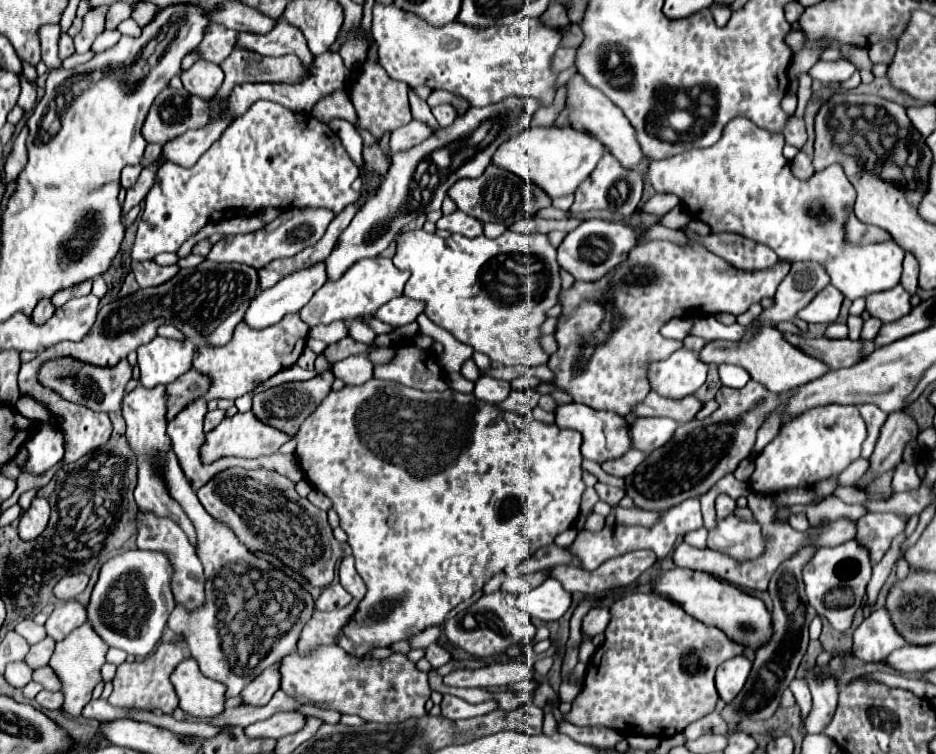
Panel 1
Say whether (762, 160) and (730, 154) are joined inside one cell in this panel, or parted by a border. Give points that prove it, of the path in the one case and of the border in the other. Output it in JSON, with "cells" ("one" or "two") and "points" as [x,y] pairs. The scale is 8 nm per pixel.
{"cells":"one","points":[[746,160]]}

